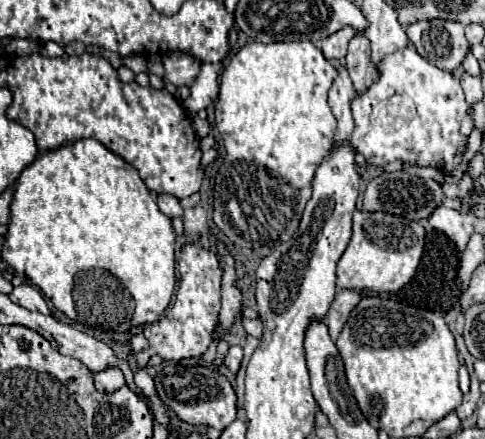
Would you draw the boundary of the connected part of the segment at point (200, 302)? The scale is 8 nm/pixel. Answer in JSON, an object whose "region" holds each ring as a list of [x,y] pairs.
{"region":[[[185,243],[177,267],[179,267],[181,283],[175,295],[175,303],[171,309],[167,309],[167,313],[159,321],[143,327],[143,335],[149,341],[149,347],[145,351],[133,353],[139,367],[147,367],[147,361],[153,355],[163,357],[165,361],[199,357],[211,345],[211,331],[217,323],[217,313],[221,309],[221,295],[219,295],[221,267],[217,255],[213,251],[205,251],[197,243]]]}

